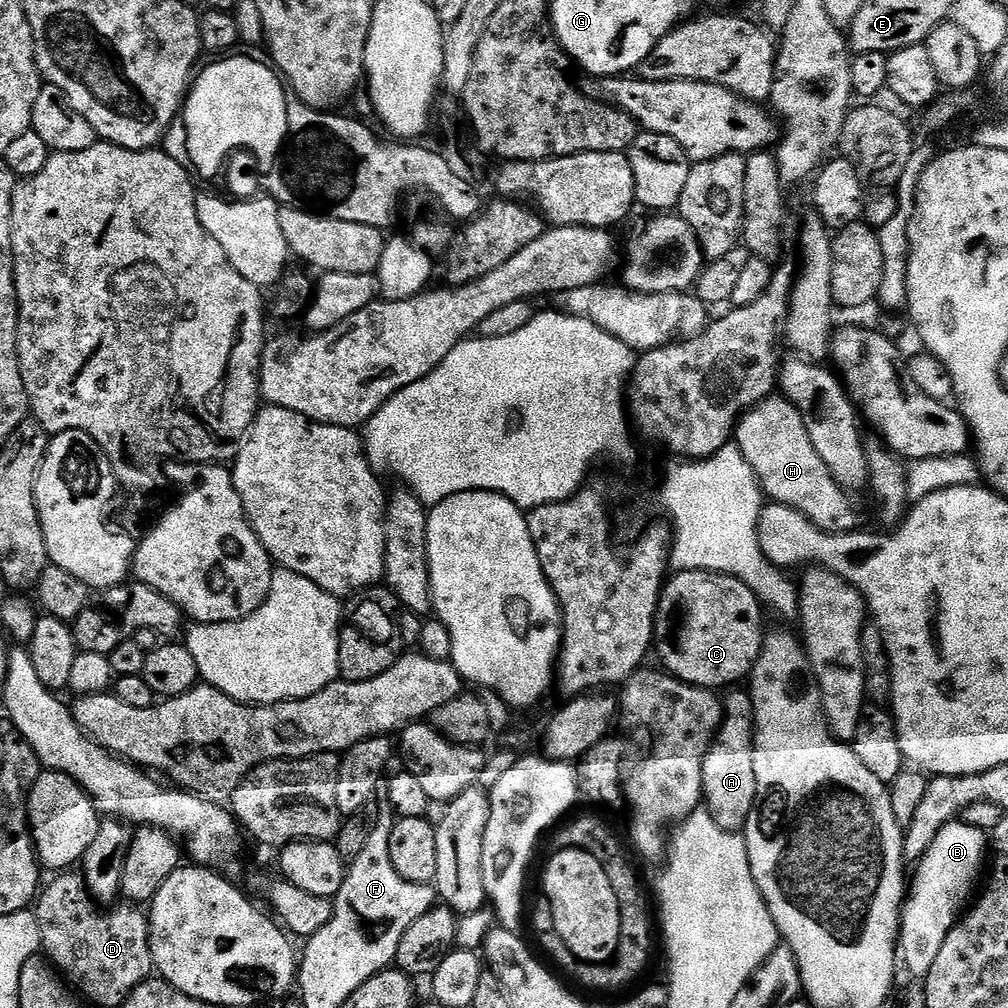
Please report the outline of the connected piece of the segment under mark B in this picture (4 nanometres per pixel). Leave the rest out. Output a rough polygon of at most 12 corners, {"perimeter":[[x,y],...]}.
{"perimeter":[[953,822],[911,873],[898,960],[927,976],[981,883],[989,833]]}

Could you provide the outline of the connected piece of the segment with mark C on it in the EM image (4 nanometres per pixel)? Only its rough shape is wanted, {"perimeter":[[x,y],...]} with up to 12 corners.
{"perimeter":[[738,578],[665,579],[654,652],[684,684],[731,689],[766,627]]}

